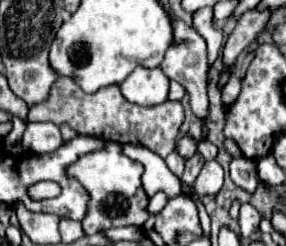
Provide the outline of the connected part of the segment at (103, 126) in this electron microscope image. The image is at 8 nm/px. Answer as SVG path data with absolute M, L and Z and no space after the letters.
M58 77L48 99L30 109L28 121L50 121L54 125L68 123L72 129L78 131L78 135L116 141L120 145L126 145L126 143L144 145L166 159L174 151L174 143L178 137L180 125L184 121L184 109L180 101L164 101L152 107L134 105L124 99L118 85L102 87L96 93L84 93L70 77Z

